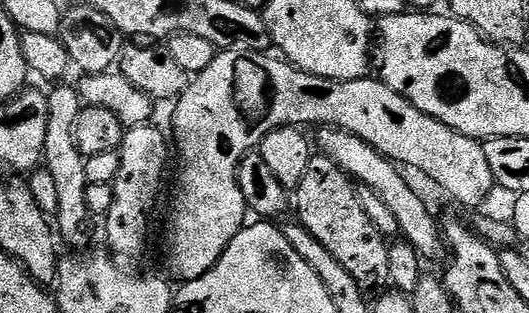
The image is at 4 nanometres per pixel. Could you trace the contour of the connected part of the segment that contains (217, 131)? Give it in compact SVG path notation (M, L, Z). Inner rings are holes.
M221 51L217 53L214 57L214 61L212 61L202 73L195 75L191 82L189 82L188 88L183 91L179 99L175 100L174 107L176 107L176 112L172 115L172 131L176 134L176 143L174 139L175 154L176 151L180 154L180 180L176 183L176 196L172 199L172 212L168 215L168 267L172 270L173 277L180 279L179 281L183 281L184 283L189 283L195 279L201 279L201 277L203 277L203 275L206 274L217 261L219 261L222 257L222 253L226 253L230 241L234 241L234 237L246 225L244 215L247 216L249 214L249 209L246 205L246 201L242 197L242 189L238 185L240 163L245 155L255 152L264 138L274 129L278 129L279 127L303 128L305 126L304 123L317 123L317 128L320 129L326 127L339 127L340 130L348 131L354 137L366 141L374 150L382 152L385 157L395 161L397 164L403 165L405 168L413 167L414 170L421 171L421 173L424 174L423 178L435 183L437 188L439 188L443 194L445 191L450 198L457 199L458 202L465 203L468 207L476 207L479 203L486 202L488 194L490 194L491 191L494 191L494 180L490 173L490 165L486 161L484 144L481 140L471 139L468 135L463 135L454 129L450 129L442 121L438 121L434 117L422 113L415 105L413 105L413 103L406 101L398 93L394 93L394 89L390 89L376 77L337 81L334 79L327 79L326 77L311 75L305 71L299 71L296 67L293 67L291 63L272 53L248 51L246 54L240 55L236 51Z

